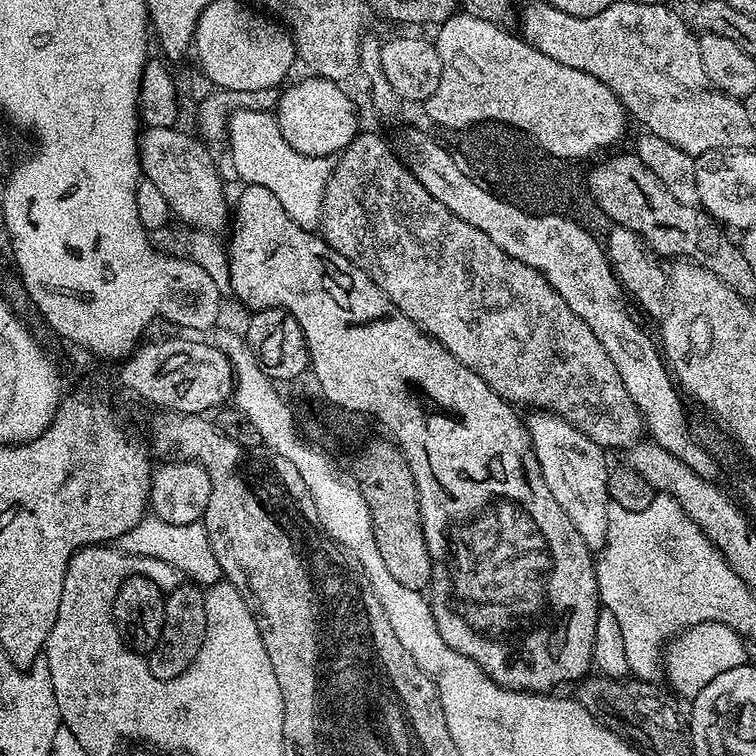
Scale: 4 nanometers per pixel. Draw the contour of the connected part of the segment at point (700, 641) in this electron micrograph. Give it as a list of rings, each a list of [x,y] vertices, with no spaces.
[[[696,624],[694,627],[681,632],[665,647],[662,657],[662,672],[666,680],[668,676],[669,686],[678,695],[685,696],[685,701],[691,702],[719,672],[734,670],[734,666],[742,666],[746,663],[744,647],[746,647],[744,637],[738,635],[730,626],[725,624]]]

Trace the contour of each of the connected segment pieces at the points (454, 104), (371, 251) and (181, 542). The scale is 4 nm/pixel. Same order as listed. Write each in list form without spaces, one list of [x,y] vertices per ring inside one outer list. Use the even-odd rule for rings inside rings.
[[[465,11],[449,16],[435,29],[434,43],[442,62],[442,78],[438,82],[438,90],[434,90],[434,94],[430,94],[430,98],[422,104],[434,123],[444,128],[463,130],[474,124],[496,120],[499,124],[508,124],[527,133],[536,132],[536,136],[540,136],[540,144],[548,144],[552,152],[560,152],[560,156],[567,158],[595,157],[596,152],[623,138],[624,127],[630,124],[630,117],[610,86],[598,82],[598,78],[582,70],[574,70],[574,66],[554,62],[554,58],[542,54],[542,50],[530,46],[517,33],[515,36],[506,29]]]
[[[361,131],[352,139],[350,146],[339,153],[332,169],[332,177],[328,179],[318,228],[324,241],[334,250],[338,250],[338,254],[350,258],[350,262],[358,265],[387,294],[390,302],[399,312],[406,314],[406,318],[410,318],[450,354],[454,354],[454,358],[458,358],[462,366],[474,370],[478,378],[488,383],[509,404],[513,406],[529,404],[527,406],[529,409],[547,410],[553,416],[560,416],[566,422],[570,422],[570,426],[586,434],[586,438],[590,438],[605,450],[611,450],[611,448],[627,450],[640,443],[646,432],[644,419],[634,406],[630,394],[626,394],[626,386],[622,386],[622,378],[618,378],[618,370],[614,362],[610,362],[610,354],[606,354],[606,350],[602,350],[602,342],[594,338],[594,330],[590,330],[590,326],[586,326],[586,322],[582,322],[582,318],[578,318],[578,314],[574,314],[574,310],[566,306],[564,299],[553,290],[550,282],[542,273],[522,262],[511,260],[501,248],[494,246],[494,242],[490,242],[490,238],[486,238],[486,234],[482,234],[482,230],[470,226],[470,222],[462,222],[462,218],[458,218],[446,206],[442,206],[442,202],[438,202],[431,196],[426,186],[418,182],[418,178],[412,173],[407,163],[401,157],[399,160],[392,153],[387,142],[378,133]]]
[[[145,514],[138,526],[126,530],[126,534],[120,536],[118,547],[126,554],[138,554],[142,558],[159,558],[160,561],[182,570],[184,577],[193,584],[211,586],[221,583],[222,573],[218,566],[218,558],[214,558],[214,549],[210,546],[208,531],[203,523],[174,526],[174,522],[162,522],[162,518]]]

